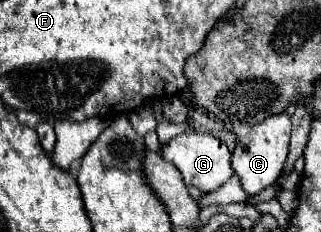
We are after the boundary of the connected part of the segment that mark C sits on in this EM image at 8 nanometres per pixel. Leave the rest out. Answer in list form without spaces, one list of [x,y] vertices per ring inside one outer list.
[[[275,114],[269,116],[267,120],[263,120],[261,124],[253,126],[251,132],[243,138],[239,138],[235,150],[233,150],[233,158],[231,158],[231,166],[241,182],[241,188],[245,190],[245,194],[255,196],[261,190],[273,186],[277,182],[277,178],[283,172],[283,162],[287,160],[287,150],[289,150],[289,132],[291,132],[291,120],[289,114]]]

